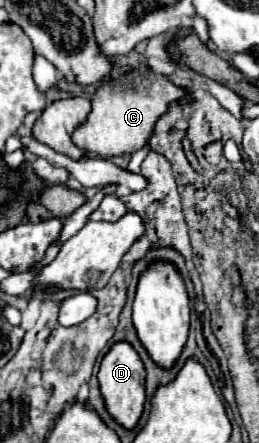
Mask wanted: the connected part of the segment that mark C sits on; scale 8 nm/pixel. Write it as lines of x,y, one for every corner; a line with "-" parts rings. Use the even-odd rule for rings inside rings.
136,67
108,85
100,85
92,97
92,111
74,133
72,141
88,153
98,157
116,157
116,155
132,155
148,143
154,123
168,109
168,105
180,99
184,91
168,81
164,75
154,73
148,67

